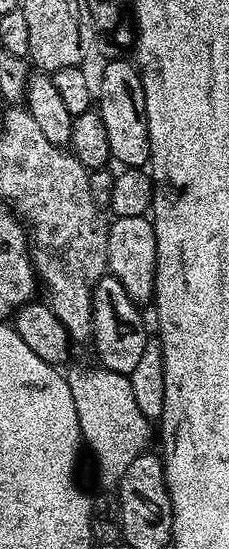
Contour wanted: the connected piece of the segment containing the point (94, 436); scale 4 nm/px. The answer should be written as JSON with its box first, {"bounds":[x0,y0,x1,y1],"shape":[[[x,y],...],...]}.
{"bounds":[67,367,150,486],"shape":[[[94,367],[86,373],[70,372],[67,380],[71,387],[71,399],[75,399],[81,436],[87,449],[89,445],[94,459],[97,460],[101,481],[105,485],[120,486],[121,477],[127,467],[131,467],[138,455],[150,448],[150,418],[141,409],[141,405],[135,403],[131,383],[124,373]]]}

